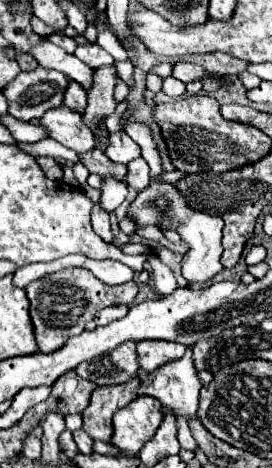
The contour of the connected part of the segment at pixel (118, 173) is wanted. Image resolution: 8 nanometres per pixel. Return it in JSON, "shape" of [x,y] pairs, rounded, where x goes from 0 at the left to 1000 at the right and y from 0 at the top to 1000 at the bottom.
{"shape":[[[349,314],[342,323],[320,323],[313,331],[290,331],[290,340],[327,361],[327,370],[415,378],[430,387],[452,387],[452,378],[467,374],[467,353],[415,348],[408,340],[393,340],[393,331],[371,314]]]}

